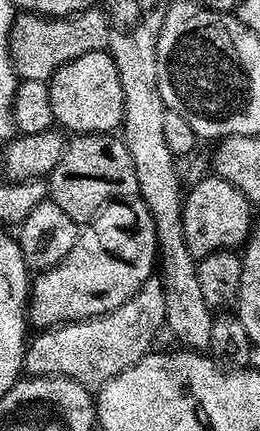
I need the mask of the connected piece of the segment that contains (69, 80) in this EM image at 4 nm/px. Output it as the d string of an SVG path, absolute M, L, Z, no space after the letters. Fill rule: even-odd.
M100 50L88 52L77 60L65 64L60 71L52 73L48 81L51 94L51 110L55 110L56 121L65 126L66 133L80 134L113 134L124 125L125 122L125 81L122 69L111 57Z

